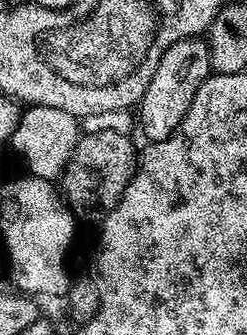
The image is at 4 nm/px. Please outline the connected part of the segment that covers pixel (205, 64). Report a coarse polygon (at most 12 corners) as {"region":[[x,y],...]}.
{"region":[[206,39],[173,42],[137,105],[144,141],[181,126],[211,71]]}

